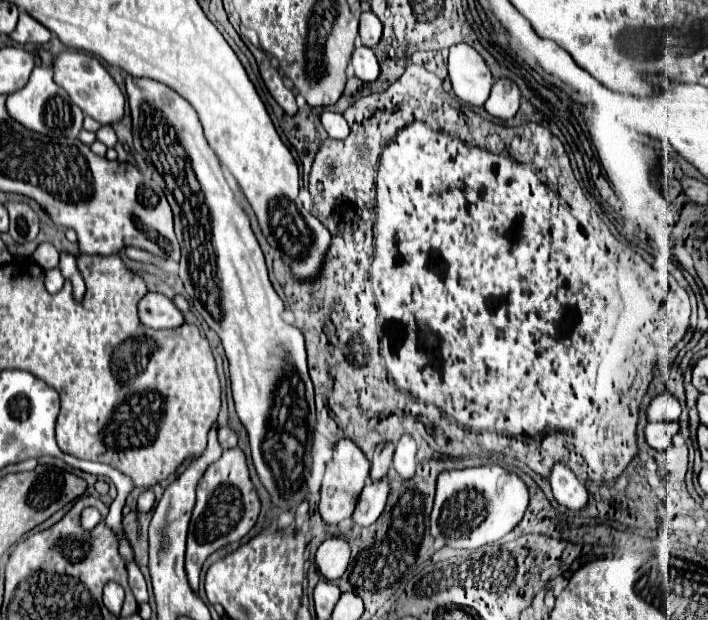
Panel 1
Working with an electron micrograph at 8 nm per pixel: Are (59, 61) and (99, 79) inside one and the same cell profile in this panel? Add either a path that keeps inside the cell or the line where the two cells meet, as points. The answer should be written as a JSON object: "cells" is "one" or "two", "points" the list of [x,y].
{"cells":"one","points":[[85,79]]}

